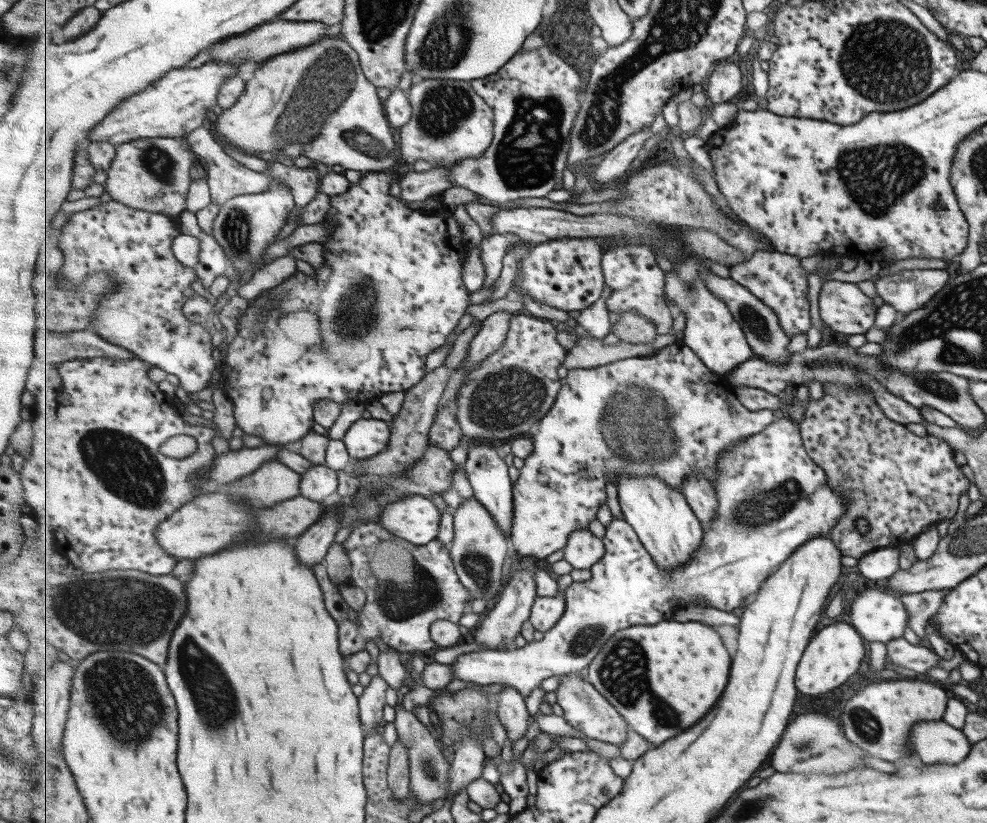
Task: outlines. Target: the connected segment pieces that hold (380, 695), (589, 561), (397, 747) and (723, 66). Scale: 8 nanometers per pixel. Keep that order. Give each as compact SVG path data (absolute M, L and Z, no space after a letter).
M380 674L372 678L364 693L359 699L359 710L366 736L383 729L383 708L385 708L385 692L389 690L389 684Z
M588 529L576 530L570 537L567 547L564 548L564 560L580 570L590 571L607 554L604 540L589 532Z
M396 738L390 752L390 767L388 768L389 788L395 792L395 798L404 802L411 792L411 762L409 762L409 750Z
M731 62L719 63L705 86L705 94L713 104L729 102L735 98L743 88L743 70Z

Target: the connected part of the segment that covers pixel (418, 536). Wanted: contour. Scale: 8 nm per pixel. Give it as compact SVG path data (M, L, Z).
M413 494L401 502L387 504L379 524L416 546L425 546L440 536L441 520L438 505L421 494Z

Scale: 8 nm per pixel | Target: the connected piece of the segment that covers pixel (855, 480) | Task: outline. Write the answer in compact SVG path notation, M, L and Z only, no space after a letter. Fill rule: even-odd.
M831 382L822 388L821 398L805 402L803 422L799 426L806 452L826 472L827 488L845 497L845 512L828 536L841 557L857 560L870 551L884 547L898 548L912 541L925 528L954 516L957 499L970 485L961 466L955 464L953 450L947 441L929 434L917 436L909 432L906 425L889 420L883 416L874 398L864 394L861 388L855 390L839 382ZM857 518L865 518L868 532L861 533L855 529Z

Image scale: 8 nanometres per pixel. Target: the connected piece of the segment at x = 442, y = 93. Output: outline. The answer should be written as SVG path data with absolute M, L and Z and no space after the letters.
M425 79L412 83L409 100L413 110L411 121L398 129L401 144L401 164L413 166L417 160L427 160L434 166L454 166L467 158L481 158L493 143L495 112L469 81Z

